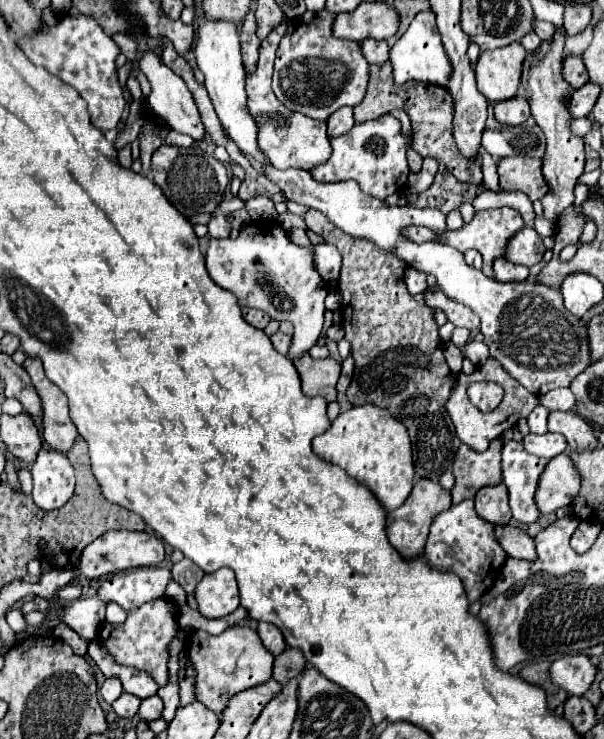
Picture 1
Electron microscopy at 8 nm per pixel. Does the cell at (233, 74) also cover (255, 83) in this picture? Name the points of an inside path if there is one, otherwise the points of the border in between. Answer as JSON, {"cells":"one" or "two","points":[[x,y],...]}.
{"cells":"two","points":[[246,72],[245,89],[247,92],[247,105],[250,114],[255,118],[258,127],[257,141],[260,152]]}

